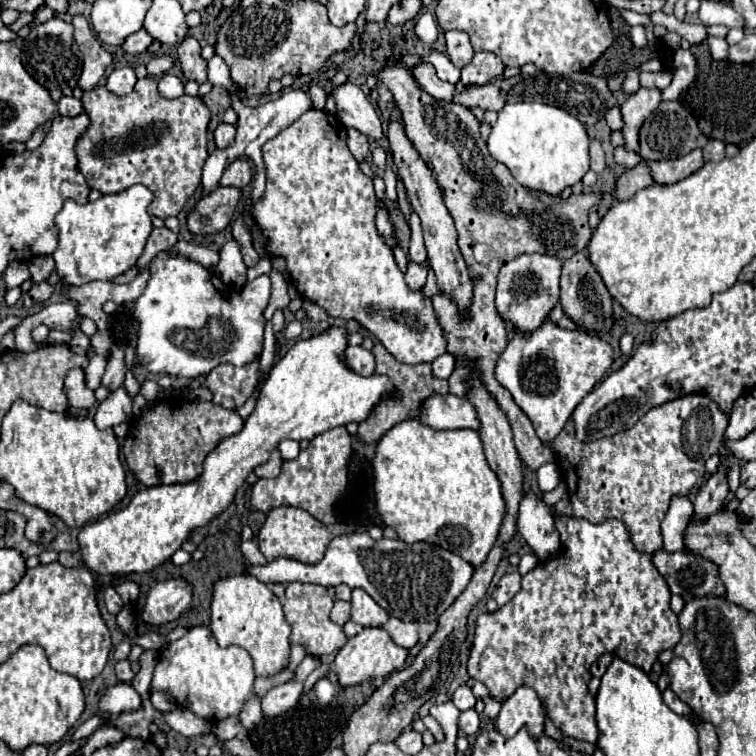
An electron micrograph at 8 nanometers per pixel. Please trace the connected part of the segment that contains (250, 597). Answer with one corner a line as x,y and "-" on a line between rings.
250,574
222,578
214,584
210,630
220,646
240,646
254,658
256,676
272,678
288,666
290,626
284,620
282,604
272,590

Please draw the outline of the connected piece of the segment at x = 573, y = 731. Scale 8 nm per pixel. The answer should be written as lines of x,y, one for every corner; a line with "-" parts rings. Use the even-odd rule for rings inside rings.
556,518
562,550
550,560
538,562
534,570
522,576
522,590
494,614
482,614
476,620
472,650
468,656
468,674
486,684
490,696
498,702
510,698
518,686
536,690
546,716
556,728
570,738
596,744
596,704
588,692
592,678
590,666
602,654
614,654
650,674
662,650
674,648
680,642
676,614
670,610
670,590
664,576
652,566
652,556
640,554
620,520
590,524
578,518

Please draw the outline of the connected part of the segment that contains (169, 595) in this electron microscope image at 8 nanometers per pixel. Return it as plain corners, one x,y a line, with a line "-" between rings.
184,578
158,582
146,598
142,618
148,624
166,624
176,620
192,606
192,586

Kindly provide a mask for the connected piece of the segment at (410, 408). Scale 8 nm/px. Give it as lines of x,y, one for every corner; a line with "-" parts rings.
376,340
376,346
372,350
374,358
376,358
376,374
386,374
392,378
396,390
400,392
400,398
390,398
390,400
384,400
376,406
376,410
372,412
372,416
368,420
364,420
358,428
358,436
364,440
364,442
376,442
380,440
394,424
402,422
402,420
408,420
408,418
416,418
416,414
420,412
420,406
422,402
440,392
440,394
446,394
448,392
448,382
446,380
438,380
438,378
432,378
432,370
430,370
430,364
402,364
398,362
378,340

